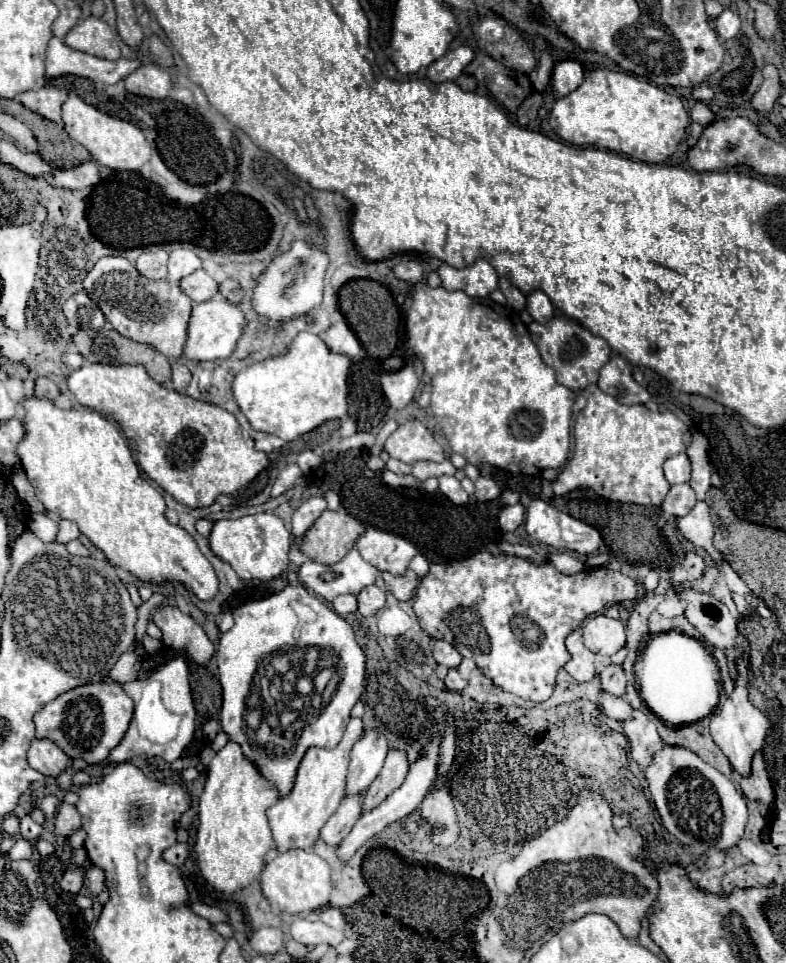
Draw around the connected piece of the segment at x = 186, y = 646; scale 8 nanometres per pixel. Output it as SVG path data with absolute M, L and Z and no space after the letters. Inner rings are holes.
M164 606L154 614L154 624L162 630L164 646L184 650L196 664L208 666L216 646L190 616L184 616L176 606Z

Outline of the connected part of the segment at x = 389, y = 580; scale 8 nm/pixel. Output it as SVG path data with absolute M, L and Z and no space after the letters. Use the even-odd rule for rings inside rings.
M406 570L406 574L402 574L402 576L394 576L394 574L384 572L382 578L386 584L386 590L392 592L398 600L410 600L414 596L416 586L418 586L418 576L412 570Z

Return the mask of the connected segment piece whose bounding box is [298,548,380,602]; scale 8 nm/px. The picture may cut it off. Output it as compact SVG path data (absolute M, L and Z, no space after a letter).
M352 548L334 566L322 566L312 560L304 562L298 570L298 580L324 600L332 602L336 596L342 594L358 596L362 588L376 582L378 574L380 570L362 560L358 550Z

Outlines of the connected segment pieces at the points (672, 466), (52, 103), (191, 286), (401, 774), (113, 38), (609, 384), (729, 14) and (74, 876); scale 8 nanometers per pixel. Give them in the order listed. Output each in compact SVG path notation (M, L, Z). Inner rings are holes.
M680 452L664 462L664 474L670 484L687 483L690 480L690 472L692 472L692 464L686 452Z
M46 86L46 88L38 88L38 90L28 90L28 92L22 92L18 96L18 100L30 108L32 112L60 124L62 122L62 104L64 100L68 98L66 92L58 90L58 88L52 88L52 86Z
M196 270L190 276L182 278L178 286L192 302L206 302L214 296L224 298L218 291L218 282L210 274L206 274L204 270Z
M392 748L386 756L386 762L362 798L362 810L372 810L382 800L386 800L396 788L402 786L408 774L408 754L404 750Z
M88 16L80 24L76 24L64 36L64 42L74 50L94 54L98 58L106 58L106 60L120 58L116 32L102 18L96 18L96 16Z
M612 356L600 370L598 388L614 396L620 404L646 404L650 394L630 374L628 362L622 356Z
M726 8L726 10L716 18L714 24L716 24L716 32L718 32L724 40L730 40L730 38L734 38L734 36L738 34L738 30L740 30L740 16L738 16L738 12Z
M68 868L68 870L64 872L62 880L60 880L60 886L62 886L64 890L76 894L76 892L82 888L82 884L84 884L84 876L86 876L86 872L84 872L82 868Z

